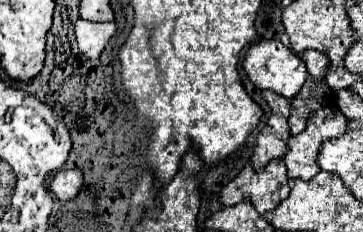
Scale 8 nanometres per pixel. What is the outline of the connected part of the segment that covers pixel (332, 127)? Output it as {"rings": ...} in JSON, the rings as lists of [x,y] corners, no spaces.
{"rings":[[[325,106],[317,112],[313,112],[307,120],[307,128],[289,138],[287,154],[283,156],[283,162],[287,166],[289,178],[301,178],[311,180],[319,168],[317,168],[317,152],[319,146],[327,138],[335,138],[347,132],[347,118],[341,114],[337,106]]]}

